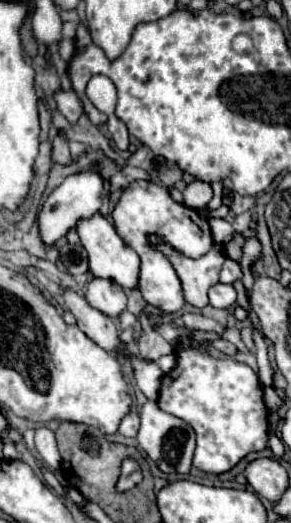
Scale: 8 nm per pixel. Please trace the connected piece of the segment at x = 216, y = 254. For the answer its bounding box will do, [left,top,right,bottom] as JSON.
[148,235,226,307]

